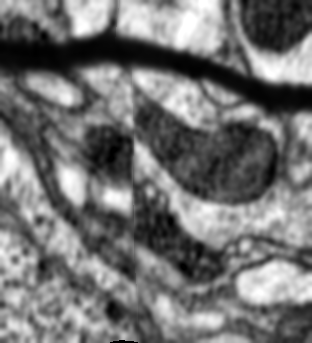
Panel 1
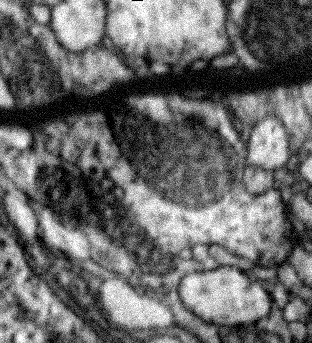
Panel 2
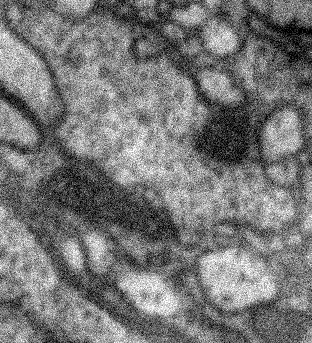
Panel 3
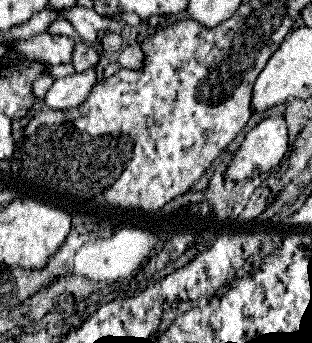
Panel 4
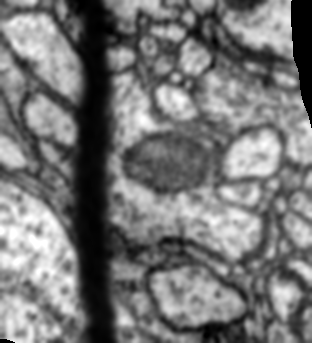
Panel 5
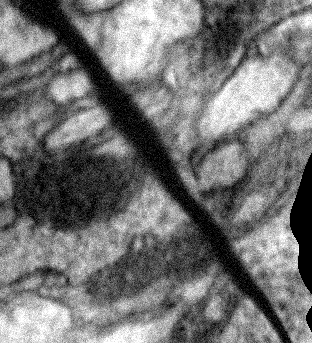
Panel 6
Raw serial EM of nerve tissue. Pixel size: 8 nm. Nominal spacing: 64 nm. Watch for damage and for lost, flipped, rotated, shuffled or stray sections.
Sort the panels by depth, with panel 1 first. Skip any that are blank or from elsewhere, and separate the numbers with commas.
1, 2, 4, 6, 5, 3

